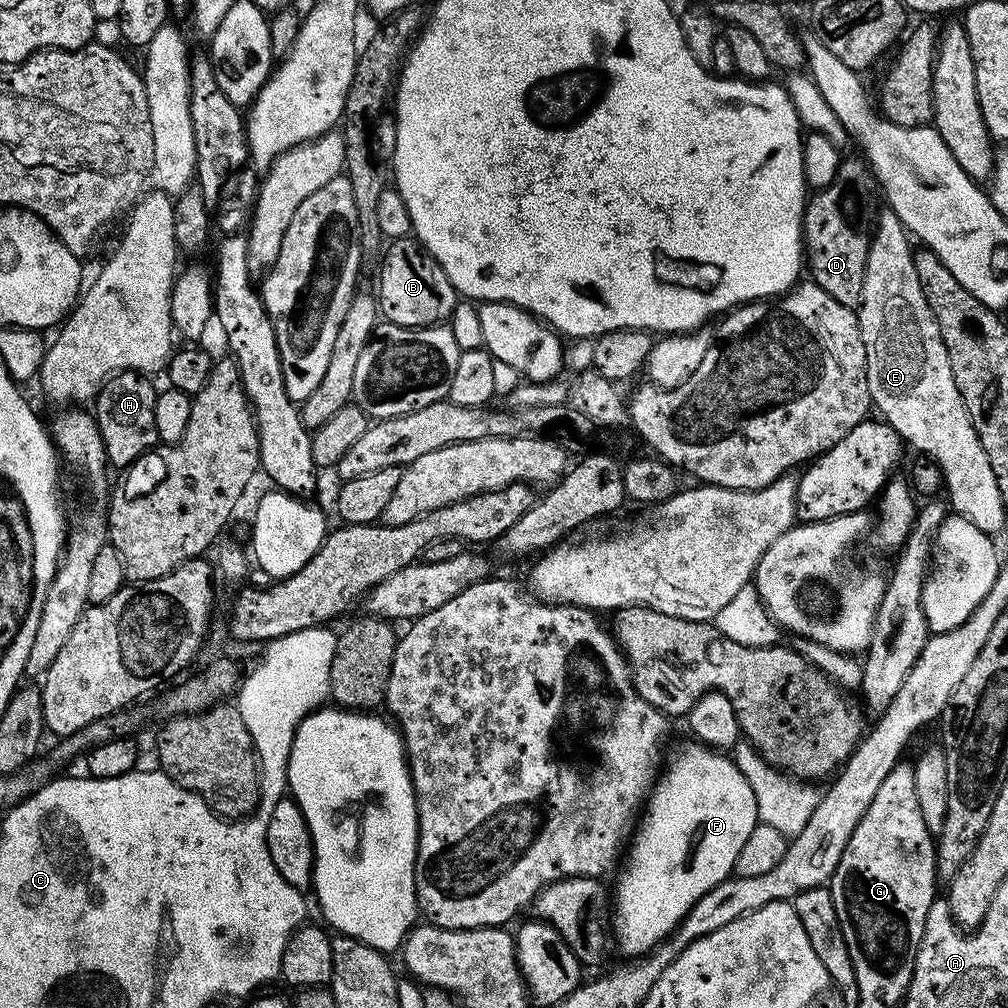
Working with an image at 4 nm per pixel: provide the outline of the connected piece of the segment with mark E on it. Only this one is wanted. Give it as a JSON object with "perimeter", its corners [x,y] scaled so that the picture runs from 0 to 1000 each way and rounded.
{"perimeter":[[[877,208],[869,218],[869,227],[864,227],[863,230],[855,296],[851,307],[855,339],[859,343],[859,371],[863,395],[877,420],[889,428],[902,445],[910,444],[910,449],[931,458],[937,471],[938,496],[943,507],[949,512],[957,512],[966,522],[970,522],[971,526],[988,530],[996,524],[998,498],[990,486],[982,454],[978,454],[974,438],[970,438],[970,431],[962,419],[962,411],[954,399],[954,391],[950,391],[950,383],[946,383],[946,371],[942,371],[942,355],[938,351],[931,319],[928,318],[915,283],[911,280],[906,249],[907,242],[897,221],[885,209]]]}

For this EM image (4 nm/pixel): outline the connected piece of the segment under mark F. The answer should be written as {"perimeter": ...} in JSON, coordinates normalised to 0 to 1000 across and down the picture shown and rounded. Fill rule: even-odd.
{"perimeter":[[[693,736],[686,737],[668,752],[663,763],[662,760],[658,763],[657,769],[642,787],[641,805],[634,811],[629,832],[621,841],[623,861],[614,862],[605,921],[610,929],[610,939],[612,937],[621,947],[627,948],[623,950],[642,948],[670,925],[696,887],[727,868],[736,838],[752,816],[748,785],[728,754],[709,742]]]}

